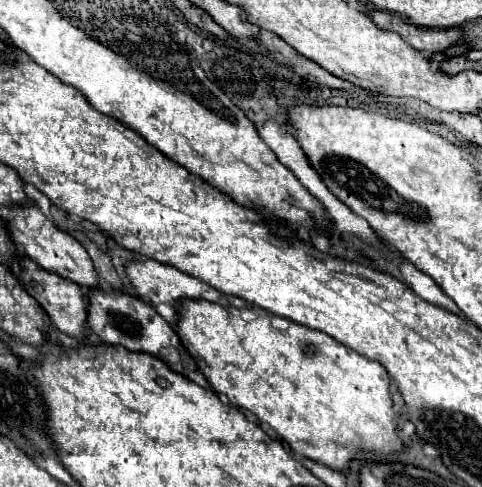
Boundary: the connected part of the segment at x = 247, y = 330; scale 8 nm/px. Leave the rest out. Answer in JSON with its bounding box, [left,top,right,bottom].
[176,303,406,471]

